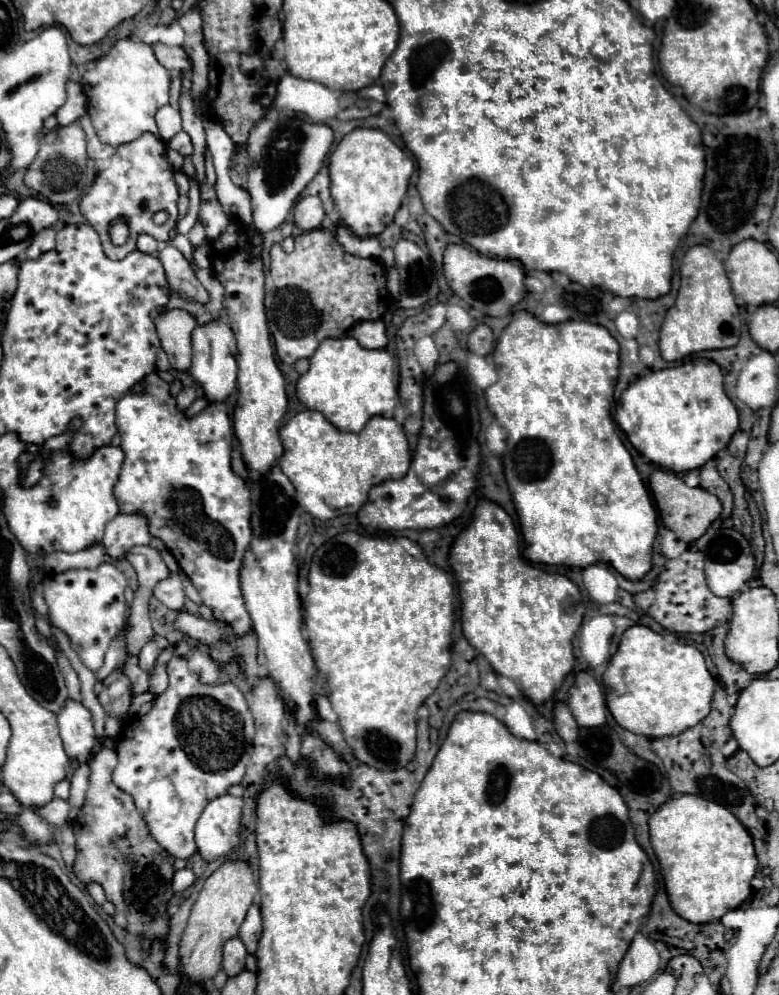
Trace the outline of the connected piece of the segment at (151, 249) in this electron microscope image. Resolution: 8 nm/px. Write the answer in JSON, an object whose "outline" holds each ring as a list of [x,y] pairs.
{"outline":[[[141,234],[137,238],[137,250],[145,252],[145,254],[155,254],[159,250],[159,242],[149,234]]]}

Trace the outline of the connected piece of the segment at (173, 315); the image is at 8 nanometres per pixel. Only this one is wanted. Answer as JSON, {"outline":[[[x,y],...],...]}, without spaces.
{"outline":[[[169,310],[157,316],[155,324],[169,364],[175,370],[187,372],[191,366],[191,332],[195,328],[195,318],[185,310]]]}

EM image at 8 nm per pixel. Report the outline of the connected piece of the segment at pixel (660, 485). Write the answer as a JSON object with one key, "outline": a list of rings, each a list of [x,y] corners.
{"outline":[[[655,470],[649,478],[649,486],[653,492],[653,498],[659,508],[659,516],[663,524],[677,534],[683,542],[695,542],[699,536],[705,534],[705,530],[719,518],[721,514],[721,502],[715,494],[703,490],[703,488],[689,488],[681,478],[675,474],[669,474],[665,470]]]}

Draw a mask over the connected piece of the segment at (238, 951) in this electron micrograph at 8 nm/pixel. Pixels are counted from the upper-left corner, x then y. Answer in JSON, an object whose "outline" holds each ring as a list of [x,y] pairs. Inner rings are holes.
{"outline":[[[239,938],[227,940],[223,948],[223,970],[227,972],[227,976],[237,976],[245,970],[245,956],[247,952]]]}

